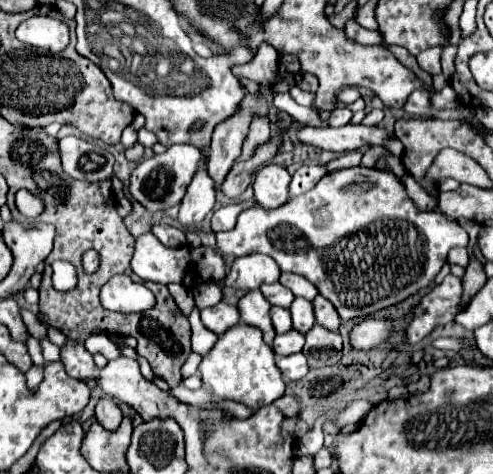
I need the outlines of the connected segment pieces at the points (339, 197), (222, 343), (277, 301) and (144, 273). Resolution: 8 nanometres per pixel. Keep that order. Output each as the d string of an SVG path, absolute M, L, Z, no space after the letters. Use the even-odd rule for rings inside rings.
M360 165L326 174L311 191L287 201L285 207L279 207L277 211L265 211L261 207L241 211L235 229L217 233L217 249L223 255L239 257L263 253L273 257L281 271L293 271L309 279L317 291L333 303L341 321L367 317L369 313L397 305L399 301L427 287L447 261L449 249L467 247L467 243L467 231L457 221L447 219L439 211L419 211L407 197L403 183L393 173ZM349 183L371 183L373 187L355 191L347 189Z
M239 323L217 339L213 349L203 357L199 373L203 385L211 387L215 397L231 399L251 409L257 409L261 405L271 405L285 393L285 383L281 371L275 367L273 357L273 349L265 345L261 331L257 327Z
M273 283L273 285L261 285L259 291L265 295L265 299L271 303L271 305L279 305L279 307L285 307L289 309L291 301L295 299L295 295L283 287L281 283Z
M145 233L145 235L137 237L135 255L133 255L133 273L145 281L161 281L163 285L181 283L189 289L193 289L195 285L201 285L201 283L215 283L221 291L225 289L223 281L227 277L225 261L223 261L221 253L217 253L213 247L183 245L177 249L169 249L153 233Z

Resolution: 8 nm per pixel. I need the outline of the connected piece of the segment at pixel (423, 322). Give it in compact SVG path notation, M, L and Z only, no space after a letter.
M447 275L443 283L429 289L423 299L411 309L411 323L405 325L405 339L417 345L435 327L449 325L461 311L461 279Z

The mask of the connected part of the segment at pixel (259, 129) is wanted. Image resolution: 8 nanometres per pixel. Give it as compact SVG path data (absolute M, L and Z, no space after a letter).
M255 117L253 123L251 123L251 129L249 129L249 135L245 139L241 155L237 161L247 161L255 149L259 145L267 143L271 135L271 129L269 129L269 119L267 117Z

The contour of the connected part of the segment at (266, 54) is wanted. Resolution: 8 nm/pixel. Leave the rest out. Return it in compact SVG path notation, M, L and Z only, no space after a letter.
M267 41L261 43L257 47L257 55L251 63L245 63L245 65L237 65L233 67L233 73L235 75L243 75L243 77L249 77L257 83L271 83L275 79L275 71L279 67L279 57L277 57L277 51L273 49L273 45L269 45Z

